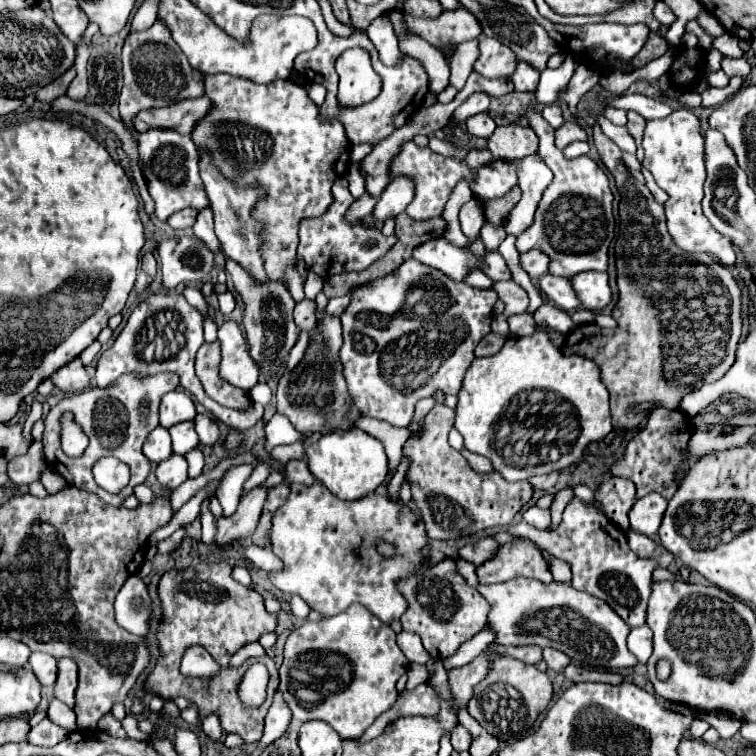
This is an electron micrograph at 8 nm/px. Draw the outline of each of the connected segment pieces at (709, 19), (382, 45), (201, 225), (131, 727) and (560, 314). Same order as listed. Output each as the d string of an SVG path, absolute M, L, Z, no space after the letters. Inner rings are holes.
M702 10L696 20L698 20L698 24L700 24L704 30L708 30L708 34L712 34L712 36L722 36L722 34L726 32L724 26L720 26L720 22L718 22L712 14L708 14L708 10Z
M380 16L380 18L372 20L366 32L368 32L370 40L376 44L378 52L382 54L380 58L384 64L394 66L402 58L402 52L398 48L398 40L394 36L394 28L392 28L388 16Z
M206 206L204 210L200 210L200 214L198 214L198 220L196 220L196 224L194 224L194 234L200 238L200 240L204 240L206 244L208 244L208 248L214 252L214 254L224 254L222 250L220 250L220 240L216 238L216 234L214 234L214 220L212 220L212 210L210 210L210 206Z
M126 714L126 718L122 720L122 726L124 726L124 730L126 730L126 734L130 738L134 738L134 740L146 740L146 734L138 730L138 720L136 720L134 714Z
M549 303L542 304L533 317L538 326L553 328L564 335L577 327L567 312Z

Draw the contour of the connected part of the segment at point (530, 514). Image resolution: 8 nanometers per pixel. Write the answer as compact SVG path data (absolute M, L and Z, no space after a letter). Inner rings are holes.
M532 506L524 512L524 520L528 524L532 524L534 528L540 528L540 530L546 530L550 526L550 510L542 510L538 506Z

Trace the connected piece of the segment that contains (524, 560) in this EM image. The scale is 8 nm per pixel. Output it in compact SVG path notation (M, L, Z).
M528 538L516 540L512 544L504 544L494 560L488 560L482 566L478 566L480 584L506 582L518 576L536 578L540 582L554 580L546 560L538 552L538 546Z

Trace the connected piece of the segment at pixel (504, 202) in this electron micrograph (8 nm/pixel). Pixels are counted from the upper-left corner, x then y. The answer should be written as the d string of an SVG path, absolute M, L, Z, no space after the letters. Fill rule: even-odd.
M519 186L513 187L504 198L496 198L492 202L482 202L482 210L488 222L494 222L494 226L504 224L506 214L512 210L512 206L516 206L516 202L521 198L521 190Z

